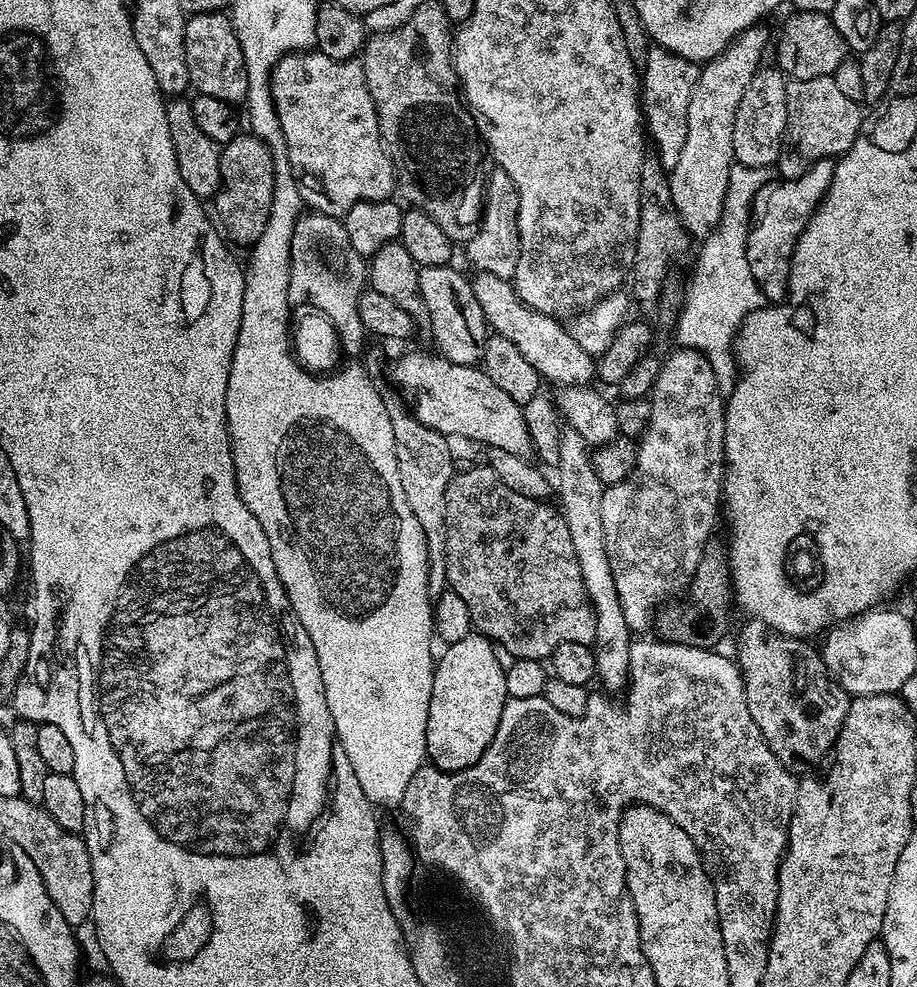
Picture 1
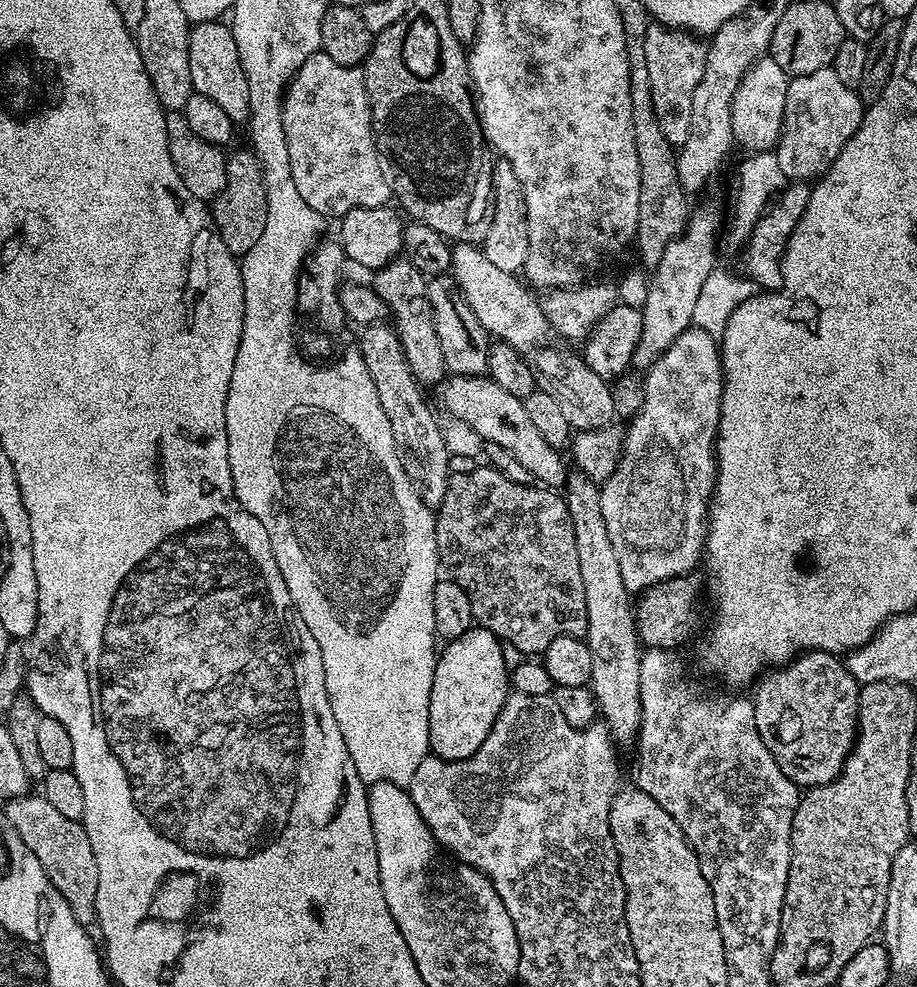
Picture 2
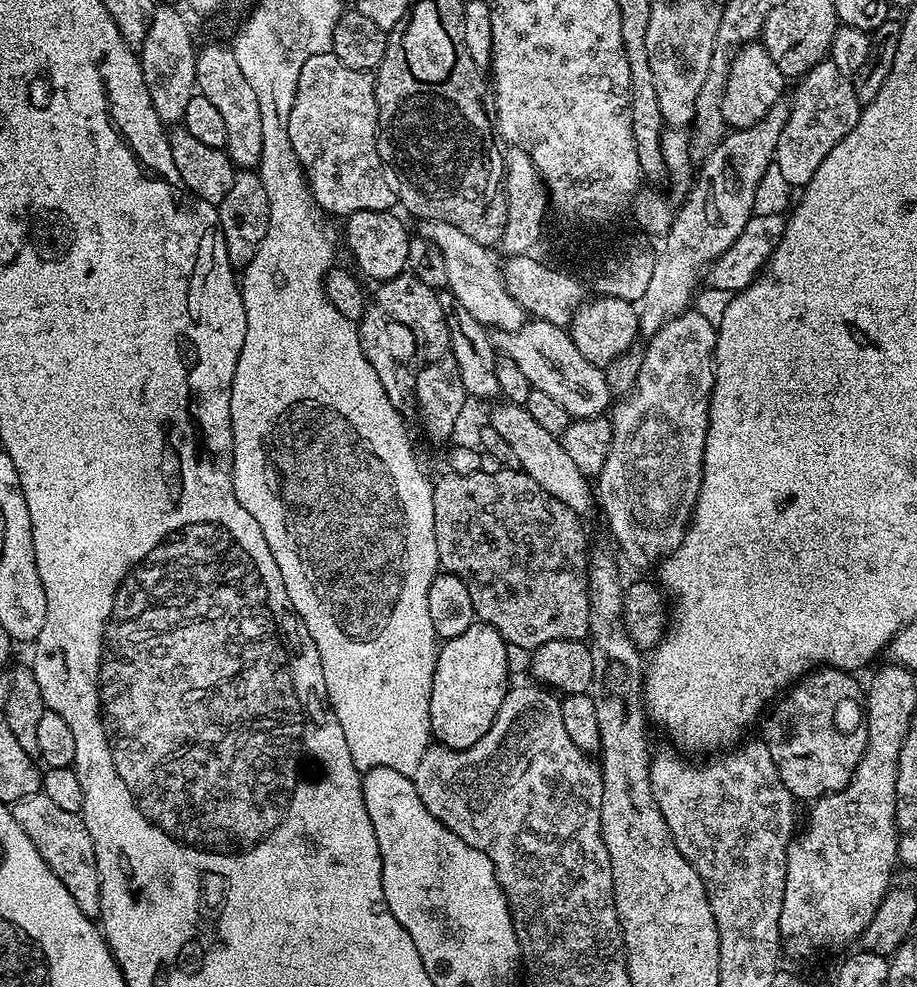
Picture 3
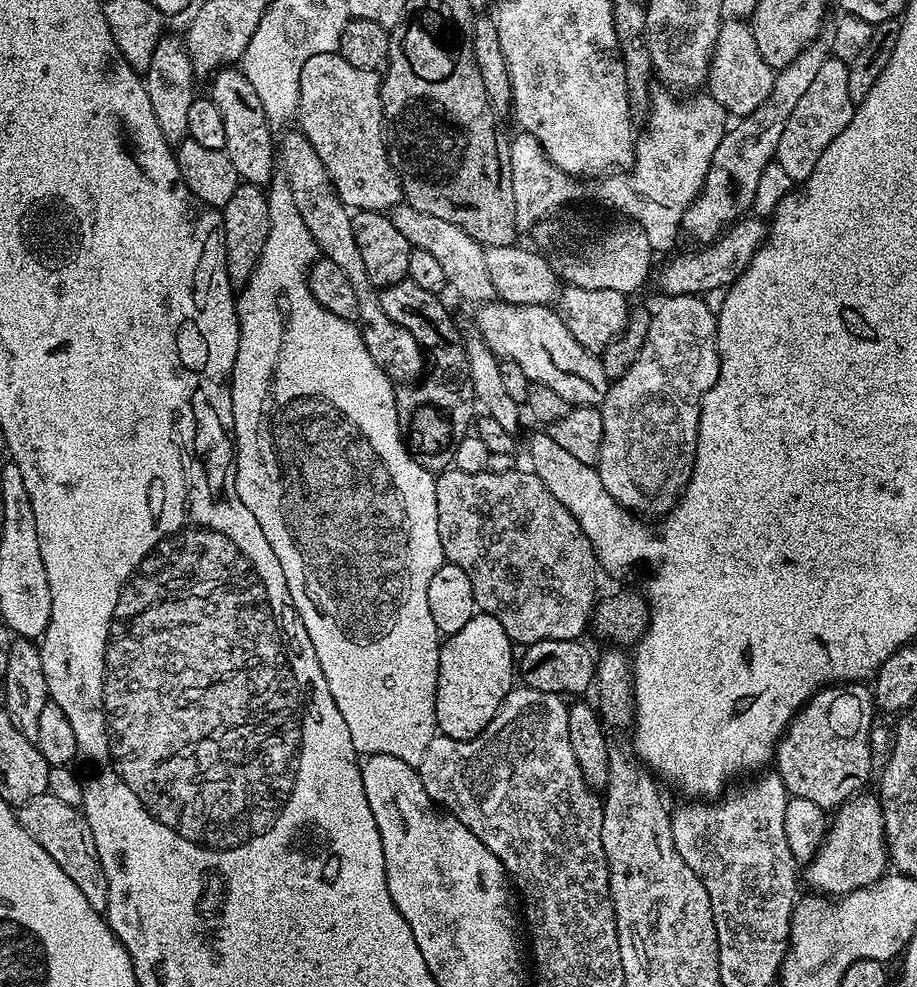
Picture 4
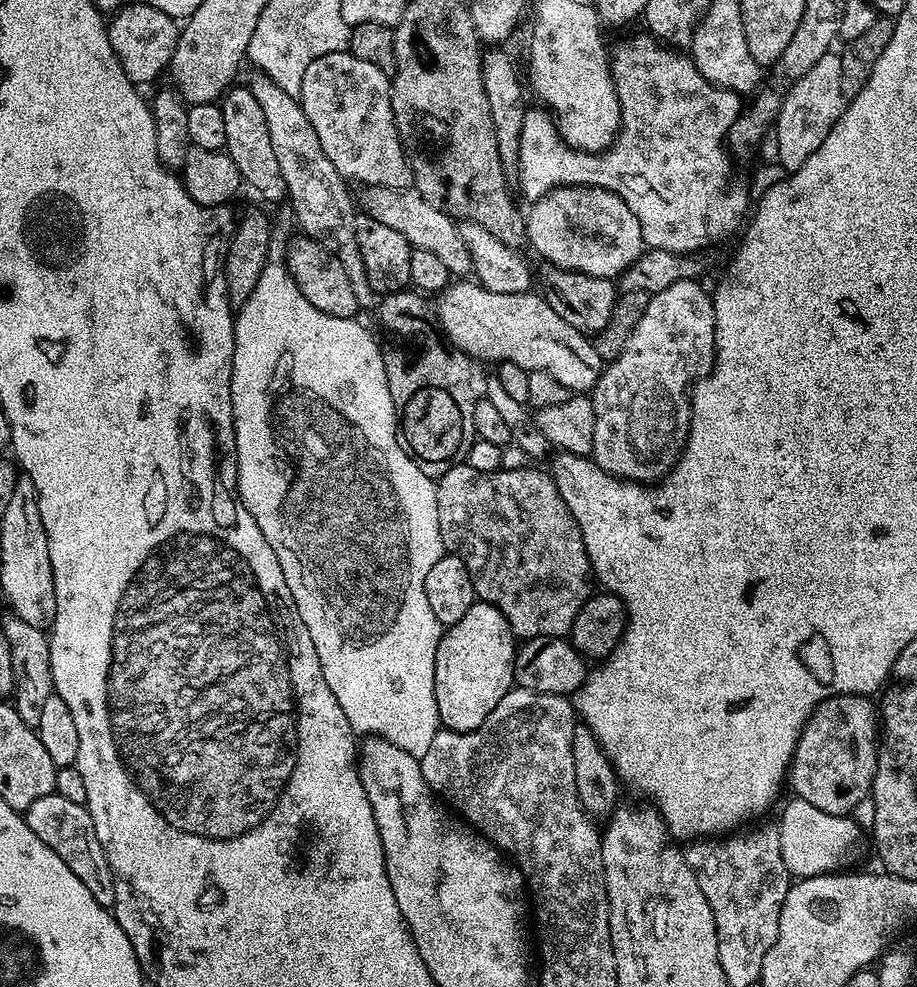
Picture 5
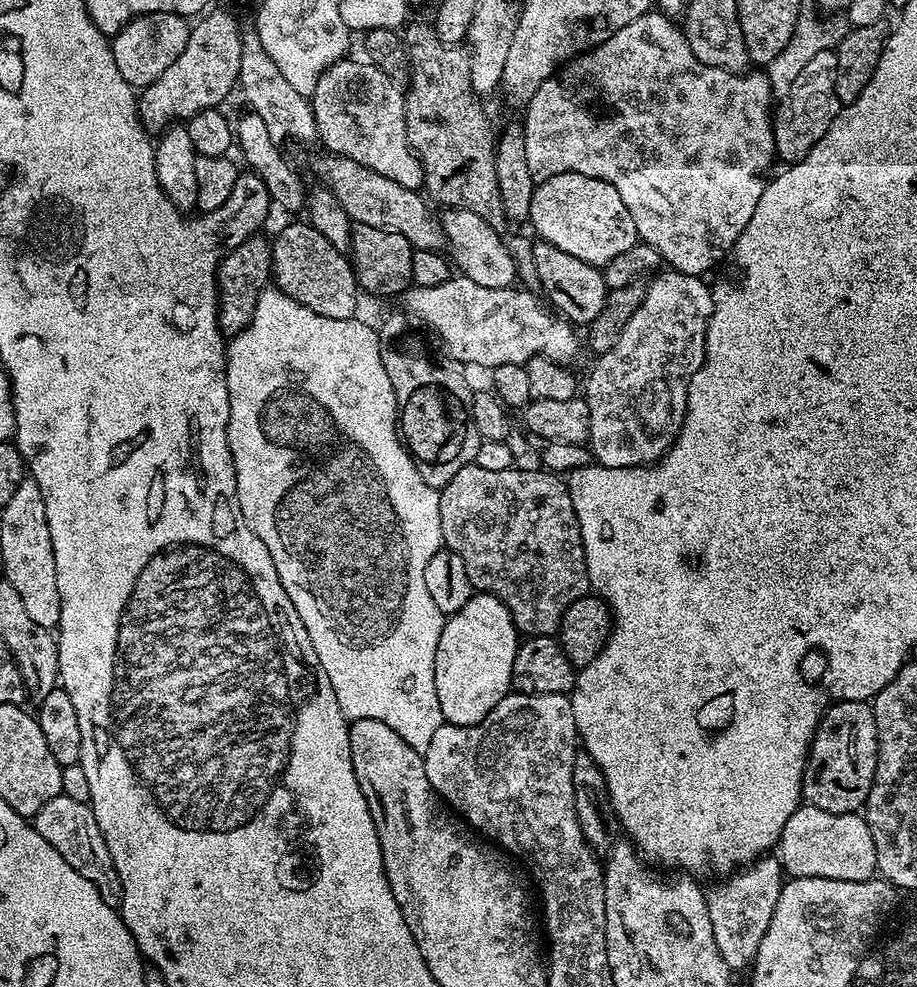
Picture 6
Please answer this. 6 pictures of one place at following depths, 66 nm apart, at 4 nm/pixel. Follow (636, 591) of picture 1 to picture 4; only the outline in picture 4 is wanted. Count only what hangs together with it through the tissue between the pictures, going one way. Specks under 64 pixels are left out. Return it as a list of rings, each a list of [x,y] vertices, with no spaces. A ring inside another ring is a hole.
[[[670,296],[663,302],[665,304],[653,314],[652,321],[647,321],[648,333],[645,336],[645,345],[642,346],[642,352],[638,356],[638,360],[626,370],[622,377],[613,379],[609,383],[608,392],[604,395],[604,403],[599,405],[599,410],[602,414],[604,437],[602,438],[598,471],[602,482],[606,486],[606,490],[610,490],[610,494],[614,499],[620,501],[629,510],[640,510],[636,508],[642,508],[646,512],[660,512],[659,514],[667,514],[676,507],[678,497],[683,493],[684,488],[687,487],[689,478],[692,477],[692,467],[696,464],[700,399],[714,386],[714,382],[718,378],[718,370],[720,369],[720,355],[716,349],[717,313],[708,309],[707,299],[700,296]]]

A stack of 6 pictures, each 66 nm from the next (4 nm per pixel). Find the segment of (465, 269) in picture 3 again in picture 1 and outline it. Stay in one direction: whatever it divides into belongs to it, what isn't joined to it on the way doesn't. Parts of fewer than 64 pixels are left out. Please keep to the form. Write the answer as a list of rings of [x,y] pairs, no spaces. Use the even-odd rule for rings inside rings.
[[[482,272],[472,280],[472,289],[478,298],[478,306],[482,306],[482,314],[486,314],[489,329],[495,335],[509,338],[543,379],[554,380],[562,386],[586,386],[595,379],[595,357],[575,342],[571,331],[565,325],[563,328],[560,325],[563,323],[557,317],[547,316],[526,306],[509,281]]]

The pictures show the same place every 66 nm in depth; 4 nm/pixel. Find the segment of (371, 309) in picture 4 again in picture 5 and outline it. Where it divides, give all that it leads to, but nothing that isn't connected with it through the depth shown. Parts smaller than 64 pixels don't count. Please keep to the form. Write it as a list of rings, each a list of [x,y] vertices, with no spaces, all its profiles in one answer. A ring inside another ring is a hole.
[[[256,74],[250,81],[250,87],[254,98],[258,98],[258,106],[262,106],[262,114],[266,114],[266,130],[270,134],[270,146],[274,146],[274,158],[278,158],[278,167],[282,169],[282,178],[286,182],[288,190],[287,199],[292,200],[292,212],[296,215],[296,220],[300,223],[300,228],[307,239],[318,242],[342,266],[346,269],[346,274],[350,278],[350,286],[354,290],[354,298],[358,298],[361,309],[375,309],[378,304],[378,293],[370,286],[370,278],[366,278],[366,265],[362,263],[362,250],[358,250],[358,230],[356,229],[356,218],[358,215],[358,204],[348,193],[349,185],[344,177],[334,170],[334,162],[326,158],[326,150],[322,150],[322,142],[318,142],[318,134],[314,134],[314,126],[310,126],[310,118],[302,110],[299,99],[288,96],[277,84],[272,83],[267,76]]]

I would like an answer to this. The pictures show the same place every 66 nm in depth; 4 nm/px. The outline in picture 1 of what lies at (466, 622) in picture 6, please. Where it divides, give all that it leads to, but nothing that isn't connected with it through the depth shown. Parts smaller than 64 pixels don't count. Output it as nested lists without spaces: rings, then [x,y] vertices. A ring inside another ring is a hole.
[[[473,634],[439,653],[432,669],[430,710],[426,718],[426,756],[443,772],[466,770],[482,758],[498,730],[504,704],[509,700],[505,665],[496,657],[497,645],[486,636]]]

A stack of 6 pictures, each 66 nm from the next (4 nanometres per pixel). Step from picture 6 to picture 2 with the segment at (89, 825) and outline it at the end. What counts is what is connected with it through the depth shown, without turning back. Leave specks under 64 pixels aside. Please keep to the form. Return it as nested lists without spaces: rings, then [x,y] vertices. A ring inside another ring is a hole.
[[[43,794],[19,796],[17,800],[7,801],[2,808],[14,830],[30,846],[34,858],[42,866],[45,876],[54,882],[54,886],[66,898],[74,918],[85,926],[96,924],[96,903],[98,902],[98,862],[94,862],[94,850],[86,834],[83,823],[65,818]]]

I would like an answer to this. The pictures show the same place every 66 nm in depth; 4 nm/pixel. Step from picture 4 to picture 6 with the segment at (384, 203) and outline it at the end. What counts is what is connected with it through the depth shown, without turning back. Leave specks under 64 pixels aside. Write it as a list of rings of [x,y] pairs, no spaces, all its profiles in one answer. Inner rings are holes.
[[[352,58],[334,62],[327,70],[320,73],[310,97],[319,143],[324,143],[328,147],[325,149],[331,155],[350,158],[354,162],[382,174],[382,178],[390,178],[390,182],[398,182],[398,186],[423,189],[424,171],[406,136],[404,97],[405,93],[402,91],[401,85],[386,78],[386,74],[382,74],[382,70],[378,70],[376,65],[367,62],[355,64]]]

